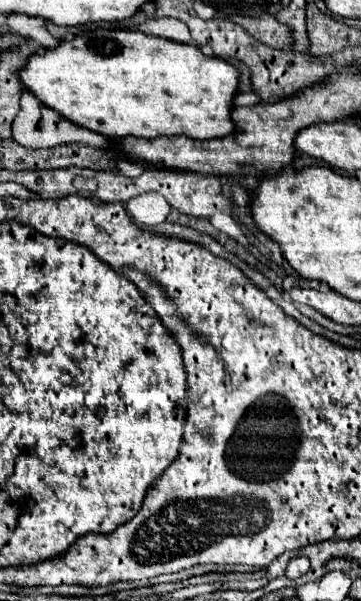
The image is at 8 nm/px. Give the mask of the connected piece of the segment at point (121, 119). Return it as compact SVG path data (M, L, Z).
M92 29L70 41L62 39L58 47L50 47L42 55L30 55L18 75L22 85L42 101L42 105L54 109L74 125L106 137L132 135L154 139L162 135L186 135L190 139L214 139L234 131L230 111L238 87L238 71L224 59L204 57L196 45L184 45L140 31Z

